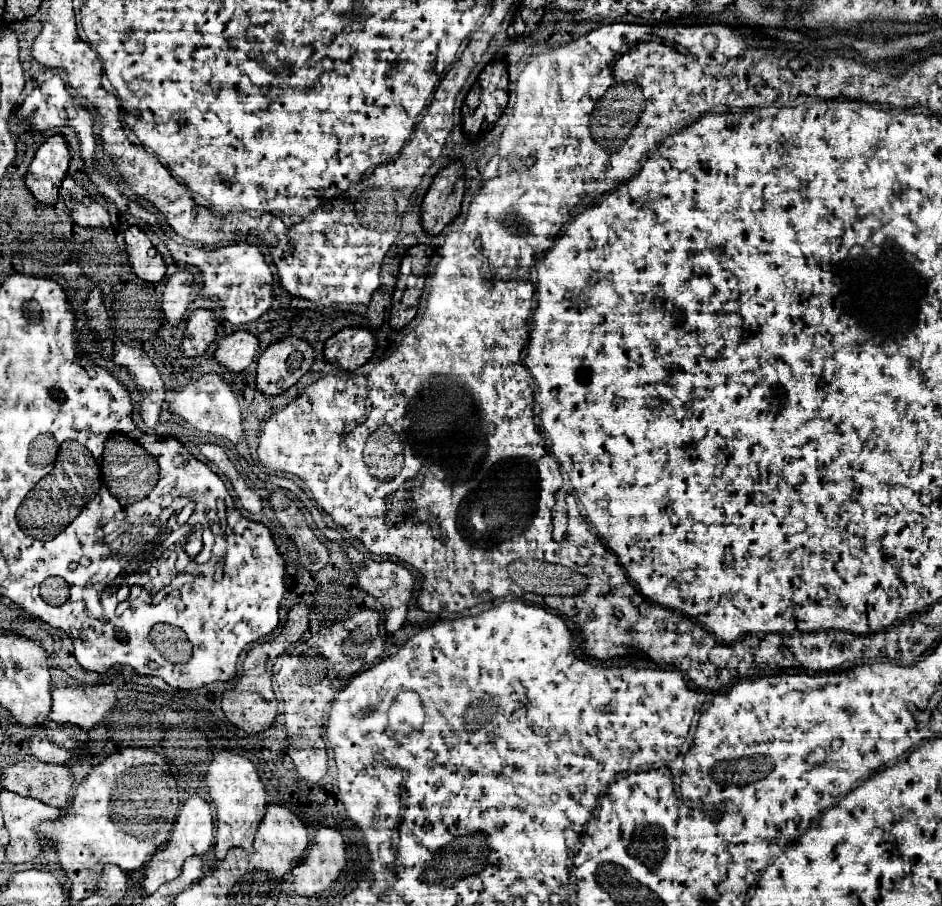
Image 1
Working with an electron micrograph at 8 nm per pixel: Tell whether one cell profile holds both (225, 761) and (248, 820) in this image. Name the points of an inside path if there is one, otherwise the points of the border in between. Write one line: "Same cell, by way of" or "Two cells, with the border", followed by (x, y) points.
Same cell, by way of (236, 809)

